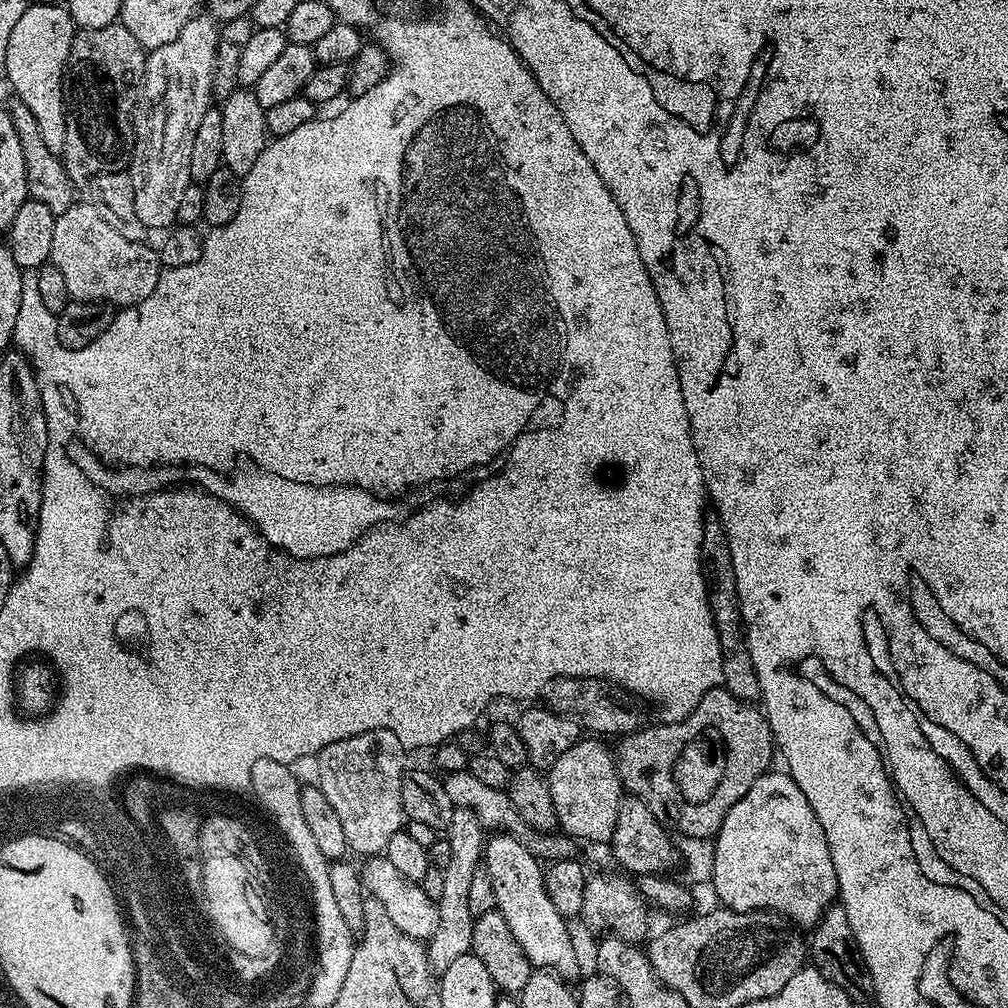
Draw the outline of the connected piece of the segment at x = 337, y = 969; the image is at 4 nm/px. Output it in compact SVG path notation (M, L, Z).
M258 758L250 770L250 778L254 781L259 795L263 797L264 804L268 808L275 809L276 816L279 816L280 824L283 825L288 837L295 843L296 852L303 861L304 869L307 869L308 876L311 877L311 884L315 891L314 907L318 914L319 934L320 934L320 957L319 973L316 975L315 984L312 990L312 999L309 1002L324 1002L324 996L337 997L346 982L346 974L350 971L350 962L354 958L354 950L357 941L350 926L346 926L346 921L342 919L342 914L338 910L334 893L330 887L330 861L324 857L322 850L318 850L318 845L314 842L312 831L308 827L306 817L302 815L302 798L300 797L301 781L296 781L293 769L282 762L274 762L274 758Z

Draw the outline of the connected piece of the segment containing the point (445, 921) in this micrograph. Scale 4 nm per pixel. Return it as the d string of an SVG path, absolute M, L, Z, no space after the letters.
M453 808L452 817L446 829L446 839L450 842L450 866L443 868L442 898L436 905L438 926L434 934L426 941L428 961L433 973L436 974L444 972L446 966L450 966L450 962L455 962L457 958L462 958L462 954L472 950L472 935L476 921L470 910L468 898L470 881L482 864L486 829L481 826L478 818L469 808Z

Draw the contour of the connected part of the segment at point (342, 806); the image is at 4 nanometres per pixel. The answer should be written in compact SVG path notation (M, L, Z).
M383 733L384 745L380 752L371 744L369 734L354 734L350 738L342 738L330 746L326 746L315 757L316 776L322 794L326 794L330 806L334 806L339 820L342 822L342 831L346 833L348 847L353 853L364 856L363 858L376 858L387 849L390 838L398 834L405 827L406 817L402 806L402 788L400 779L406 771L404 756L406 749L396 743L394 734Z

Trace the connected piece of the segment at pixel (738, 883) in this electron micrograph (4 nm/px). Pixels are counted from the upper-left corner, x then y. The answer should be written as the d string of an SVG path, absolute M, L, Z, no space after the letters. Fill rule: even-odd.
M769 770L764 773L762 778L758 778L758 782L754 782L754 786L750 786L750 790L746 790L746 794L742 799L734 802L730 814L726 814L719 834L714 838L714 851L712 854L714 866L712 867L710 887L716 891L716 896L720 899L717 901L725 908L733 908L735 912L779 912L780 915L787 916L789 921L797 926L805 926L804 924L815 926L822 918L824 911L837 899L840 891L838 878L834 874L834 862L830 858L830 846L826 842L826 834L822 830L810 802L806 802L806 794L802 794L802 790L798 790L798 782L794 782L787 771L776 771Z

